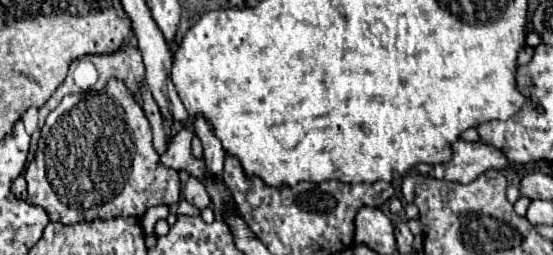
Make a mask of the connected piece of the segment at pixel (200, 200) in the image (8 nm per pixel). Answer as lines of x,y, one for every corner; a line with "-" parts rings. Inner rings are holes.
190,177
186,187
184,187
184,199
192,205
196,205
200,211
204,211
206,207
210,207
212,203
208,203
208,191
206,187
196,179
196,177

